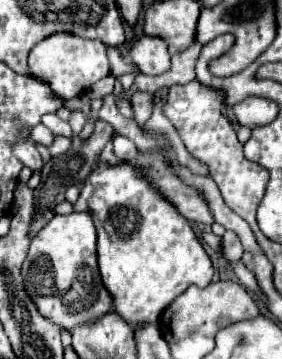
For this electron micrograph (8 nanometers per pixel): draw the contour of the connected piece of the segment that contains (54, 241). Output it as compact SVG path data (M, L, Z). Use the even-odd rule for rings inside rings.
M72 212L68 216L54 216L44 230L30 242L30 252L24 260L22 266L24 274L24 286L32 300L36 302L38 310L46 316L52 318L58 326L72 330L76 322L88 322L88 318L98 318L100 314L106 314L112 310L112 296L102 284L98 264L96 264L96 228L92 224L92 216L88 212ZM72 288L72 296L66 296L66 292Z

